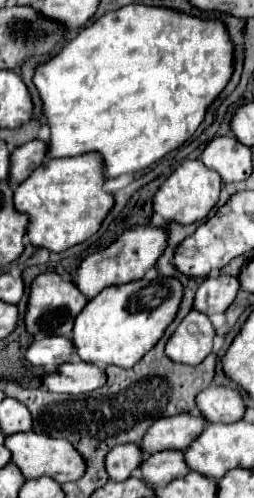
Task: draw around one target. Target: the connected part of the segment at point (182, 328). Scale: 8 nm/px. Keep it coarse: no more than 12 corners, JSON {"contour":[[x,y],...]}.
{"contour":[[191,310],[169,338],[165,354],[199,364],[211,354],[211,320]]}

